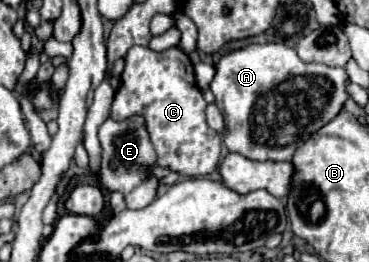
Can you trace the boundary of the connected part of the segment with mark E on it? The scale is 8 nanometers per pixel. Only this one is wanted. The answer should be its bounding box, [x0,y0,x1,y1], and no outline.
[97,116,161,208]

